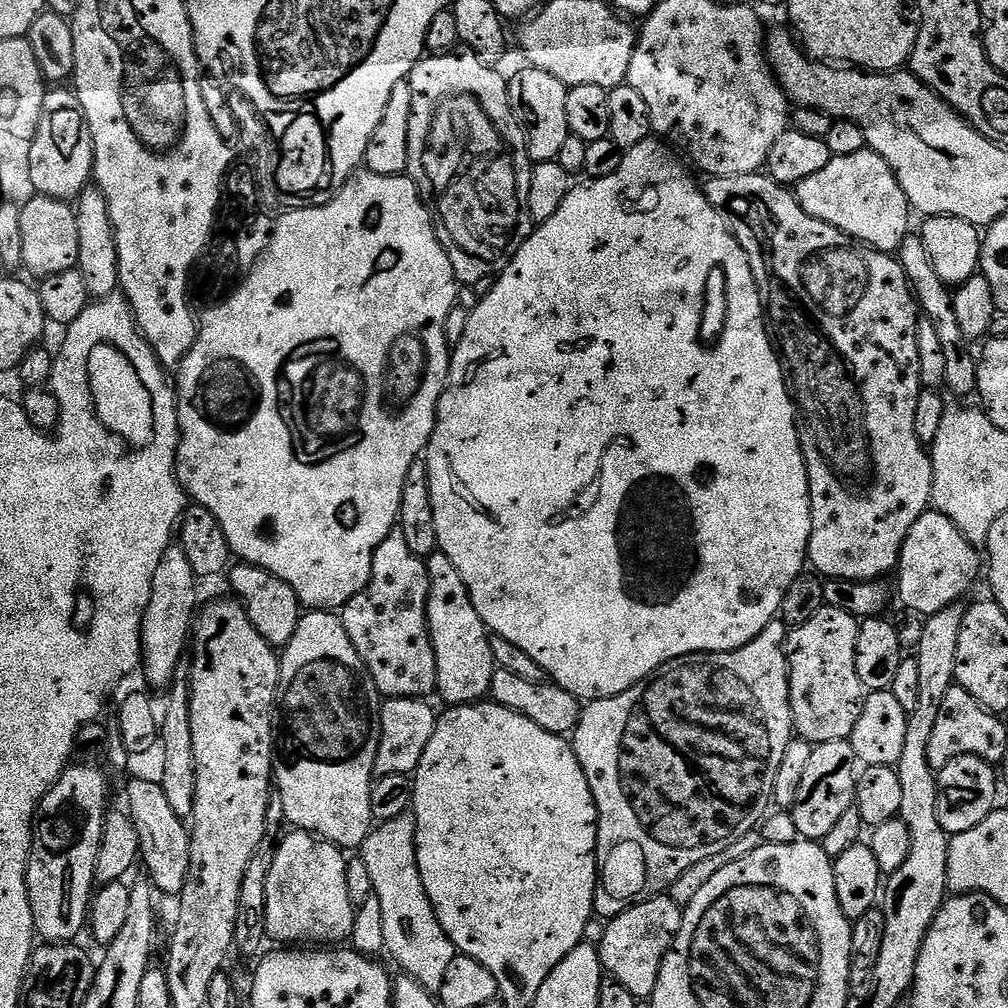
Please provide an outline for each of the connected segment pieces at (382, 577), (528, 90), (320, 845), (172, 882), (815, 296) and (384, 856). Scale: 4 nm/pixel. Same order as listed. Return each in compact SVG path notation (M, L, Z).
M394 530L374 554L370 582L354 598L350 598L350 602L342 609L346 634L350 634L350 642L354 642L354 650L358 650L381 697L419 700L431 697L436 692L436 659L428 633L429 590L430 578L425 557L414 554L414 550L410 550L410 545L406 543L406 534Z
M524 66L516 77L508 80L510 106L514 110L516 121L520 123L520 129L524 132L528 159L536 164L545 164L547 160L556 161L558 150L562 150L570 134L566 122L568 89L569 85L554 78L554 74L546 74L546 70L538 70L531 66Z
M294 830L288 833L279 841L277 845L276 854L274 858L274 865L272 865L270 870L270 877L267 878L267 902L266 902L266 926L267 926L267 937L272 941L272 939L278 942L290 942L289 945L296 942L314 942L316 946L326 946L328 942L334 942L333 944L341 943L346 939L351 937L354 926L354 918L356 917L356 905L350 902L349 890L347 889L346 883L346 870L347 870L347 857L345 853L337 848L337 846L329 843L328 841L323 841L312 833L301 832L299 830Z
M136 780L128 788L127 811L138 830L142 864L148 867L151 883L172 898L179 897L180 891L188 881L190 870L190 846L192 837L185 821L174 814L166 794L162 794L162 786L155 780Z
M753 174L751 176L714 176L711 177L703 185L706 198L710 202L710 206L714 206L714 210L718 210L724 215L724 221L729 230L734 234L736 241L742 246L742 250L746 250L746 258L752 267L752 273L756 279L756 285L760 291L760 301L764 304L764 314L768 331L772 338L772 343L780 357L780 364L784 367L784 379L788 381L788 390L792 393L792 402L796 406L796 414L798 417L798 427L800 430L800 445L804 451L804 461L806 462L806 470L808 471L808 489L810 490L810 502L812 503L812 529L810 530L810 542L808 543L807 563L812 564L818 571L828 580L870 580L879 581L880 576L884 576L888 571L895 569L900 563L900 551L906 542L906 534L910 534L910 526L914 526L914 522L918 522L918 518L922 518L924 512L929 511L932 503L932 487L934 486L934 470L932 469L932 458L929 449L918 438L918 434L914 430L914 409L918 407L918 398L922 391L920 383L920 371L918 370L918 326L922 319L922 313L916 303L916 297L912 294L912 286L908 283L908 275L902 270L899 259L895 255L879 252L876 248L869 248L868 245L860 243L852 236L847 236L845 232L840 232L834 226L830 226L826 222L822 222L818 218L814 218L810 214L806 214L806 210L802 210L802 206L796 201L795 195L785 185L776 183L771 176L767 174Z
M411 811L398 814L398 818L377 823L364 843L358 849L359 859L366 862L366 870L370 874L372 895L378 898L378 906L382 906L382 930L386 934L384 952L396 959L399 971L403 975L417 980L427 992L439 993L442 978L446 978L446 970L450 962L458 955L456 947L450 942L446 930L442 930L442 922L434 914L434 906L426 894L426 886L422 886L422 874L418 874L418 858L416 857L416 819Z

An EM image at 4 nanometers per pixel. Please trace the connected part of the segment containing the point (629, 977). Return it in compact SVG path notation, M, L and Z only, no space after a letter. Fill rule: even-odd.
M671 895L656 896L605 923L598 945L600 964L611 979L618 981L638 1002L651 1001L654 986L662 970L662 962L676 941L684 917L681 905L675 904Z

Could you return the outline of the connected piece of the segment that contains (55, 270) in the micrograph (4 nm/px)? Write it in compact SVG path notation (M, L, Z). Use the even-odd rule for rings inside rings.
M37 194L20 209L23 267L29 268L36 278L62 274L79 265L78 218L69 201Z

